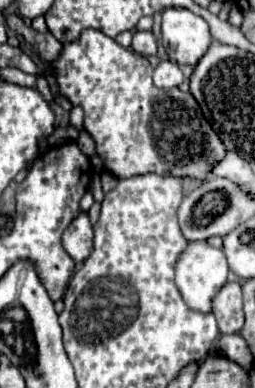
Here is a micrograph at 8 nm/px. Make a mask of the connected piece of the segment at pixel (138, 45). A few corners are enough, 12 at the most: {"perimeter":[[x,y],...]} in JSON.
{"perimeter":[[150,31],[134,33],[132,49],[144,57],[156,55],[158,45]]}

